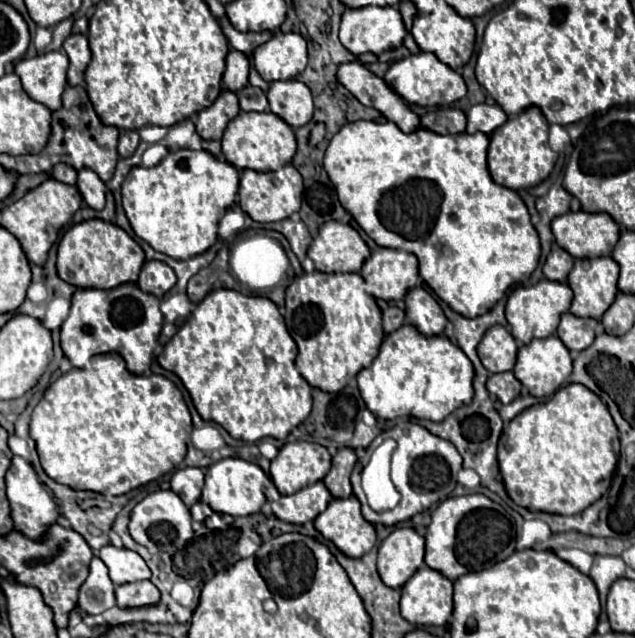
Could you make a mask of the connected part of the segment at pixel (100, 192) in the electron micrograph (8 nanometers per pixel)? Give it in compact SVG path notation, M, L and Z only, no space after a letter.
M89 168L79 170L77 174L77 188L87 206L101 210L105 206L105 182Z

